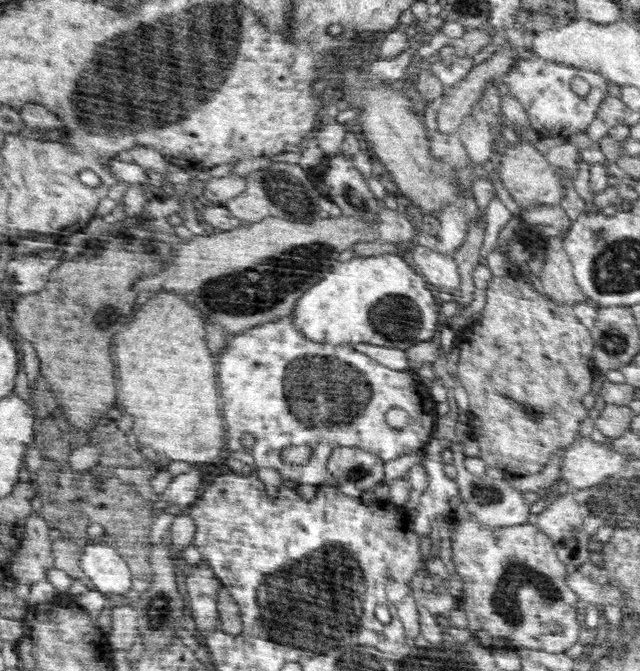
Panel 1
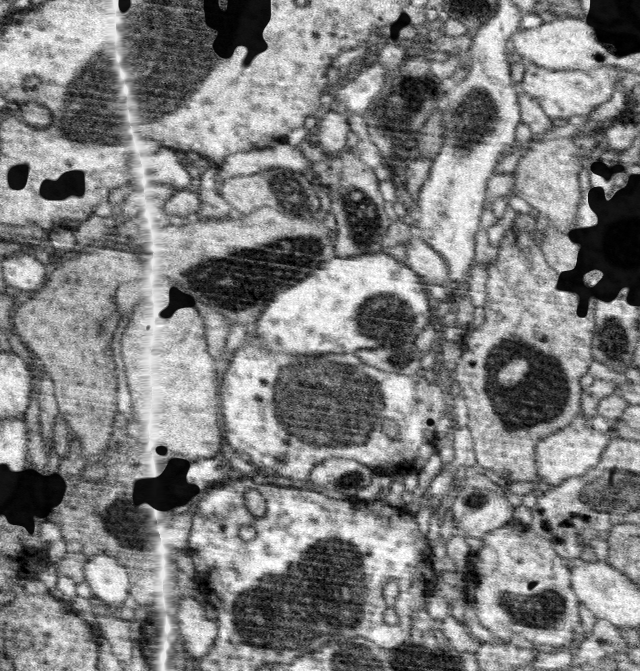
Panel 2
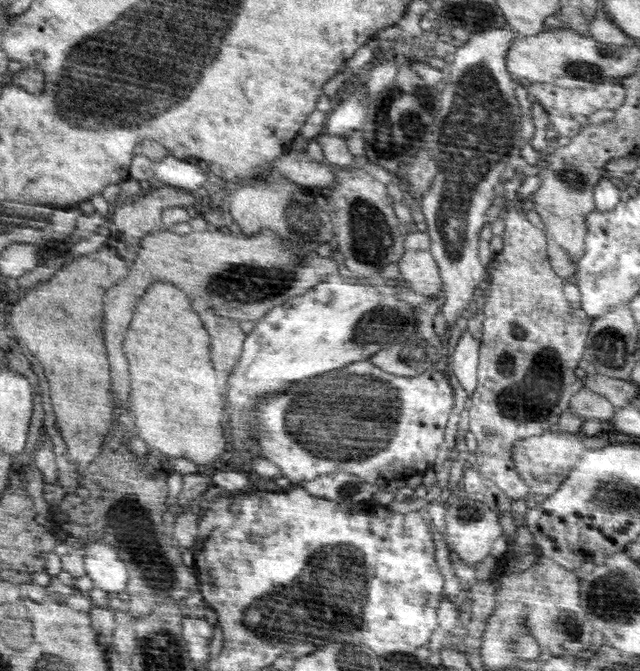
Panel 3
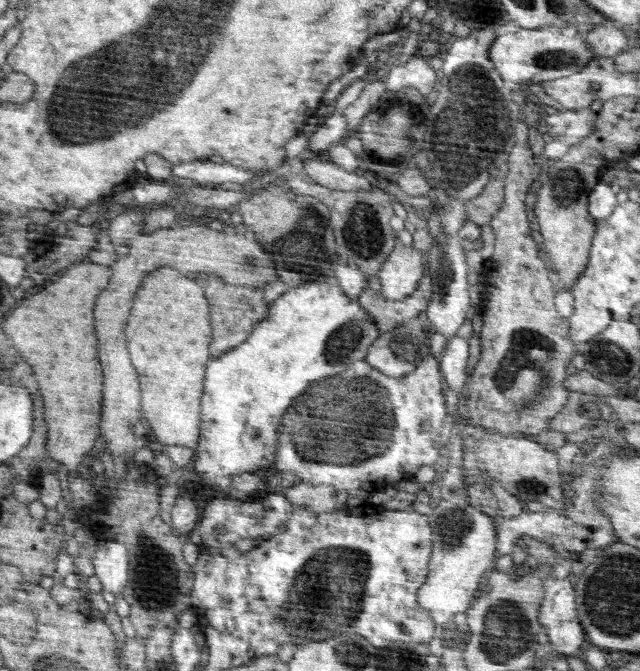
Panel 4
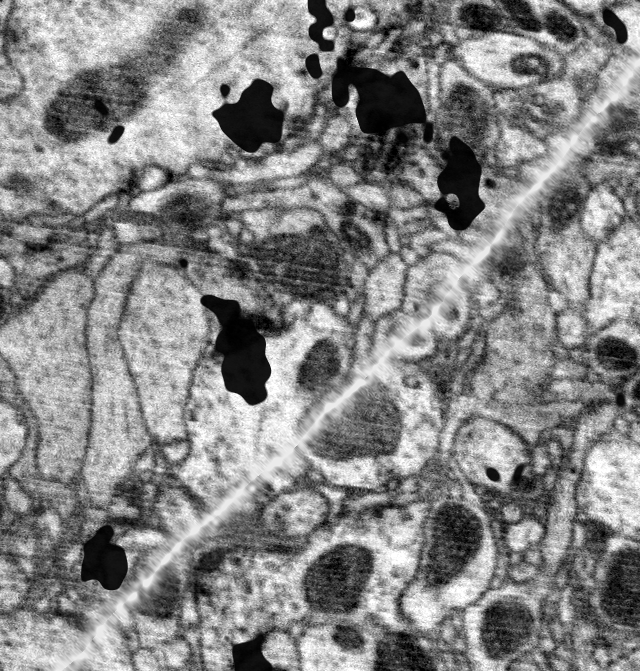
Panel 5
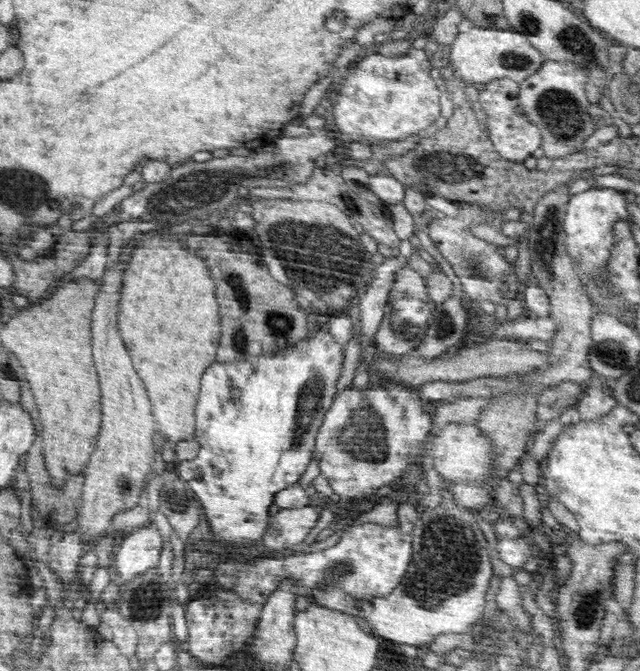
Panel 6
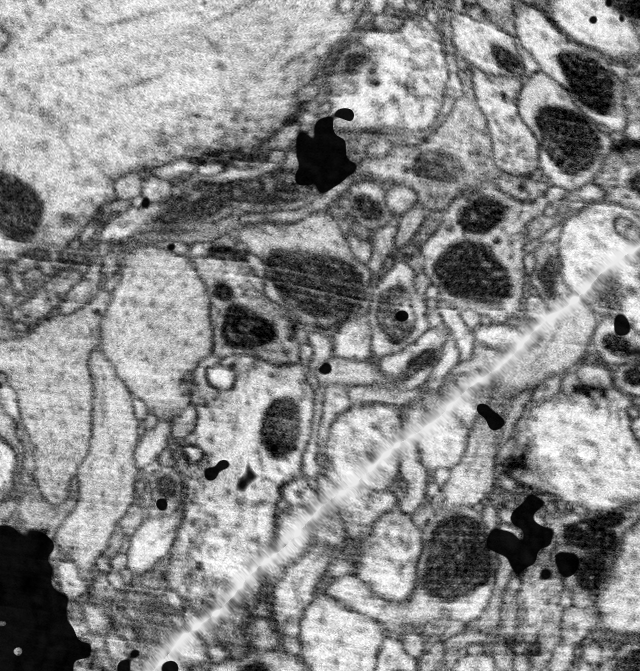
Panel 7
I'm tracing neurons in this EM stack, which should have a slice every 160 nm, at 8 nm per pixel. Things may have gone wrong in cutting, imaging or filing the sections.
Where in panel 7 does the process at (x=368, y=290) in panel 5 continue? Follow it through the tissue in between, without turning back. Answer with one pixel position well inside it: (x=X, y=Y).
(x=352, y=342)

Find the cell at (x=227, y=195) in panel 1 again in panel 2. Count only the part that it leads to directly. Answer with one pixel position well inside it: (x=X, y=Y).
(x=248, y=163)

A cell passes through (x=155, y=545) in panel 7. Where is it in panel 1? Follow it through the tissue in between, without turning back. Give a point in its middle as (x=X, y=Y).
(x=108, y=574)

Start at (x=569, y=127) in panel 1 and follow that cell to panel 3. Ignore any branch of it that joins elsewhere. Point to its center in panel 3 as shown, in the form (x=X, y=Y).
(x=609, y=96)

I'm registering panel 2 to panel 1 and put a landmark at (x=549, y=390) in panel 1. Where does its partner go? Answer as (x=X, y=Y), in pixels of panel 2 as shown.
(x=547, y=380)

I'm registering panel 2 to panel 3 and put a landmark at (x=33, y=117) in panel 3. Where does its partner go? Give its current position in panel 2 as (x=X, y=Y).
(x=28, y=140)

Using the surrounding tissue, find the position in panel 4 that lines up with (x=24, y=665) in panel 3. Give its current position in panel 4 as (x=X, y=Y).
(x=30, y=668)

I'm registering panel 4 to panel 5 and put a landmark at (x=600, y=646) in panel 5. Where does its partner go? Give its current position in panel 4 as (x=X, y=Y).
(x=595, y=651)

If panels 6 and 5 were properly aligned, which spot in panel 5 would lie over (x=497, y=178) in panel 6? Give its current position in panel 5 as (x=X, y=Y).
(x=493, y=186)

